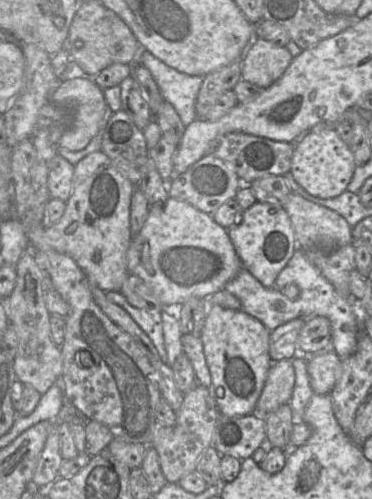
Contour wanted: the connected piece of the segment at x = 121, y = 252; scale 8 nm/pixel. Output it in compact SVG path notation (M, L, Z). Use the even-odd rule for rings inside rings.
M102 151L93 152L81 159L74 167L72 193L66 201L63 216L45 227L45 242L55 251L70 256L84 271L91 285L104 292L119 292L126 277L127 250L131 241L130 207L135 185L126 179Z

